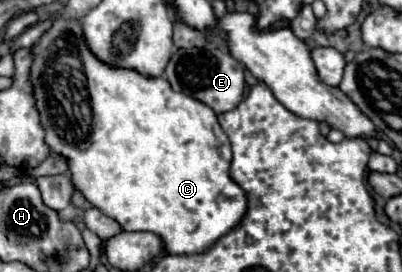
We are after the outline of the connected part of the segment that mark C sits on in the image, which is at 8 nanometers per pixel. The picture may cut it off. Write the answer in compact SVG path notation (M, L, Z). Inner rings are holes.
M58 17L52 25L52 29L48 29L42 39L34 45L34 63L32 63L32 71L30 71L30 79L34 85L34 95L38 101L38 111L40 111L40 119L42 125L46 129L46 143L48 147L66 157L68 165L70 165L70 175L72 181L76 185L76 189L94 205L98 207L104 215L112 217L114 221L120 223L120 227L124 231L150 231L154 235L158 235L164 243L164 249L168 255L194 255L194 253L204 253L208 251L220 237L224 237L226 233L230 233L236 225L240 225L242 217L246 215L248 209L248 197L246 191L234 183L230 179L230 161L232 161L232 149L230 149L230 141L226 137L226 133L222 131L222 127L218 125L218 119L214 115L214 111L192 99L186 93L174 93L170 83L164 77L156 77L156 79L148 79L132 69L114 69L106 63L100 63L86 47L84 37L82 37L82 23L74 21L74 19L64 19Z

